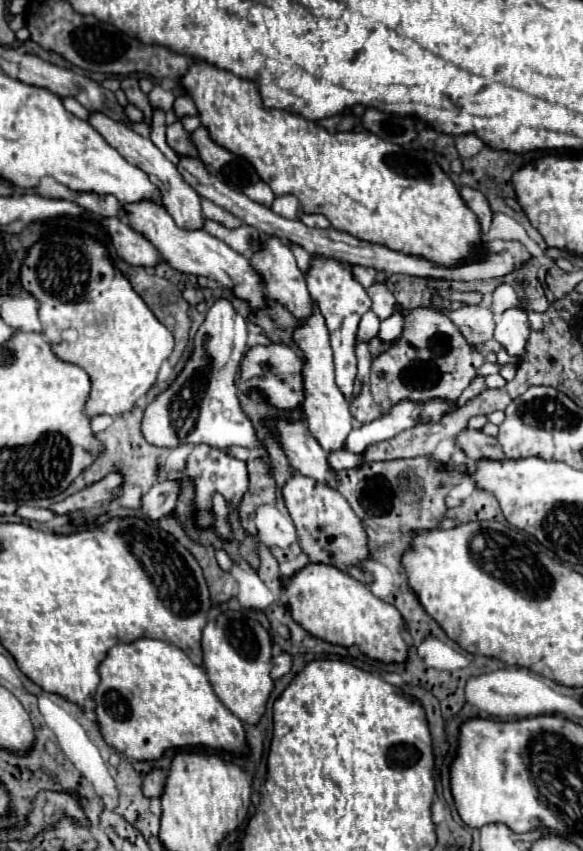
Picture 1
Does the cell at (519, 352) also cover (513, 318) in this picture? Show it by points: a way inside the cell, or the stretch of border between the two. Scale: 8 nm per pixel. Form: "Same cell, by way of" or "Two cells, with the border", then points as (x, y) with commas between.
Same cell, by way of (513, 335)

